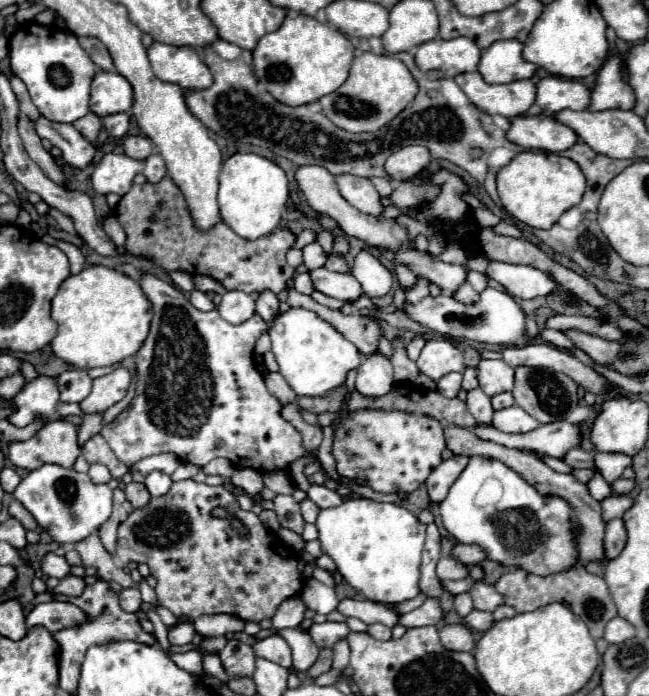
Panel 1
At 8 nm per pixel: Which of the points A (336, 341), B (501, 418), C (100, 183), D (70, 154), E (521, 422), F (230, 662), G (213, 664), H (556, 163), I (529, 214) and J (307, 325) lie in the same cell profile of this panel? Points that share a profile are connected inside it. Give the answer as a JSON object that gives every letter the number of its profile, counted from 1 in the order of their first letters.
{"A":1,"B":2,"C":3,"D":4,"E":2,"F":5,"G":6,"H":7,"I":7,"J":1}

